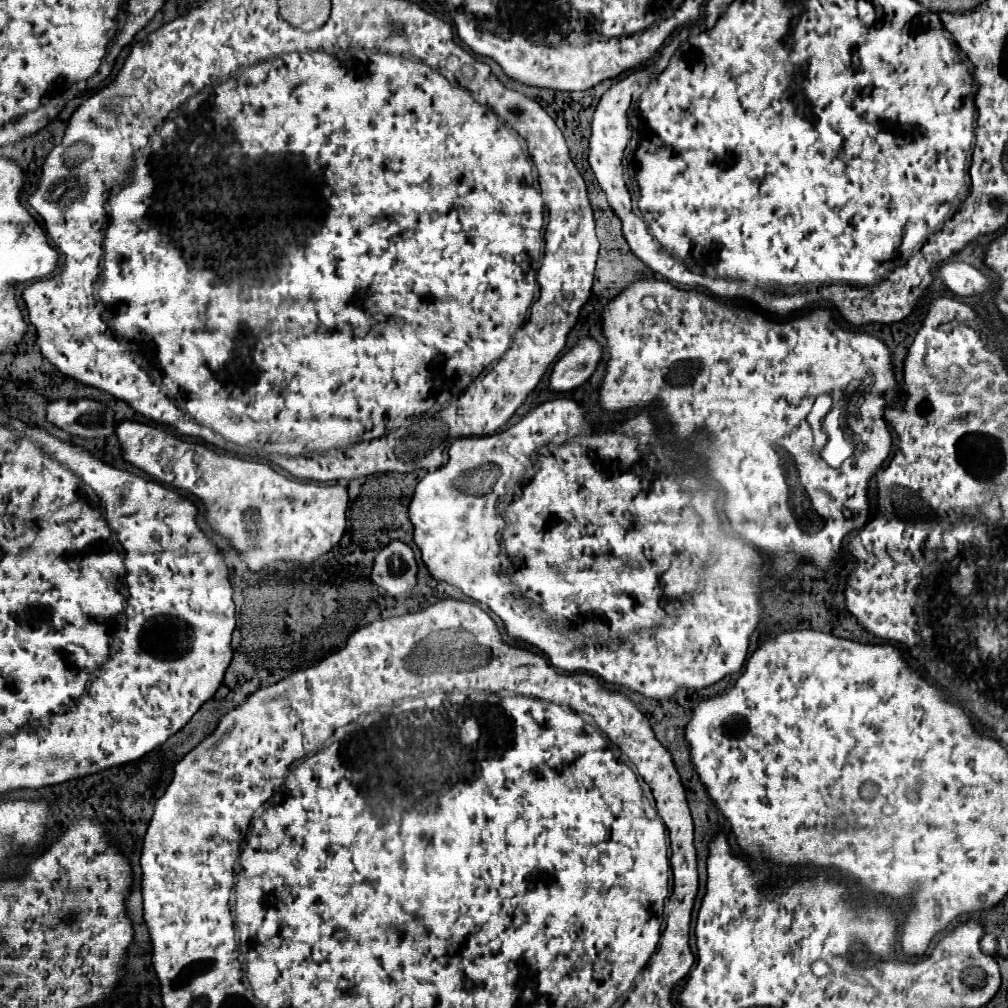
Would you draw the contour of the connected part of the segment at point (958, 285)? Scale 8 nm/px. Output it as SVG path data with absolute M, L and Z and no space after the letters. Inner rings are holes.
M944 262L938 266L938 276L944 286L956 296L974 296L988 288L990 280L976 268L964 262Z

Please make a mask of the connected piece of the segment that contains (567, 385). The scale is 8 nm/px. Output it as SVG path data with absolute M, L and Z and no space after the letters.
M582 338L568 354L564 354L554 364L550 374L550 390L570 392L584 384L596 370L600 356L602 356L600 344L592 338Z

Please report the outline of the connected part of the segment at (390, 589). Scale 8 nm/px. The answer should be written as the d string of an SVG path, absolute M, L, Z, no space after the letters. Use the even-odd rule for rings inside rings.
M394 540L374 558L374 570L370 578L390 596L400 596L408 594L416 586L416 572L418 564L414 550L400 540Z

